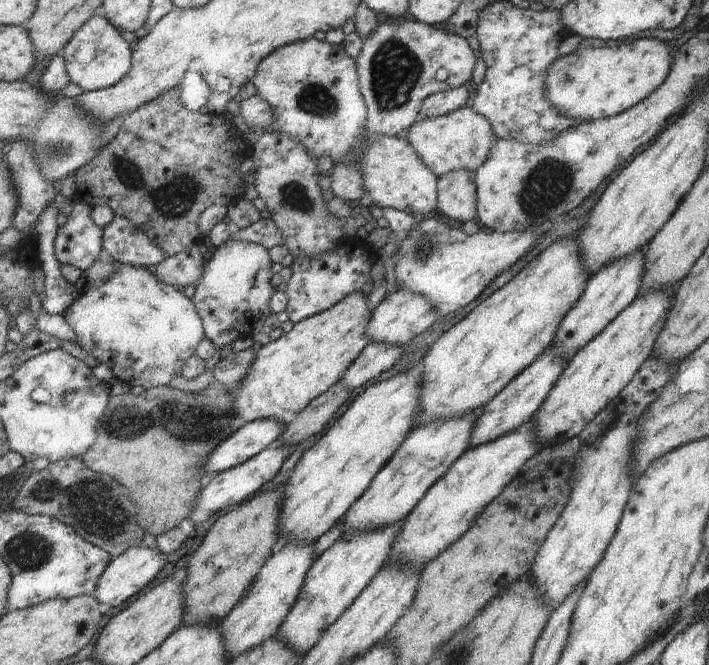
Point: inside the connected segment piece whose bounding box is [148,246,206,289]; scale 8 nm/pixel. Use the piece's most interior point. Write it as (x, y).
(185, 269)

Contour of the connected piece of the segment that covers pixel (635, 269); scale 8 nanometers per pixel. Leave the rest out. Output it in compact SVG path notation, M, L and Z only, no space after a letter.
M644 251L633 252L631 256L620 258L609 268L603 268L597 276L588 280L585 292L581 295L575 307L565 316L557 330L556 339L551 344L551 350L562 357L571 360L577 356L581 348L585 348L591 340L595 340L620 315L620 312L633 302L639 294L641 276L644 274Z

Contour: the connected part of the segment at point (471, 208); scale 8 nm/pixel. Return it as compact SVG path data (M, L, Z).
M456 170L439 177L438 209L453 220L478 220L478 194L476 172Z

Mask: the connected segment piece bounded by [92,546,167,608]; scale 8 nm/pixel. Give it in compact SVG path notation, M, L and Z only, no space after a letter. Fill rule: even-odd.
M137 546L125 550L123 554L113 557L111 564L101 575L100 582L96 583L96 591L92 595L101 602L104 608L115 608L125 604L129 598L137 596L145 586L149 586L153 580L157 579L157 574L163 570L163 566L167 566L162 556L163 553L156 547Z

